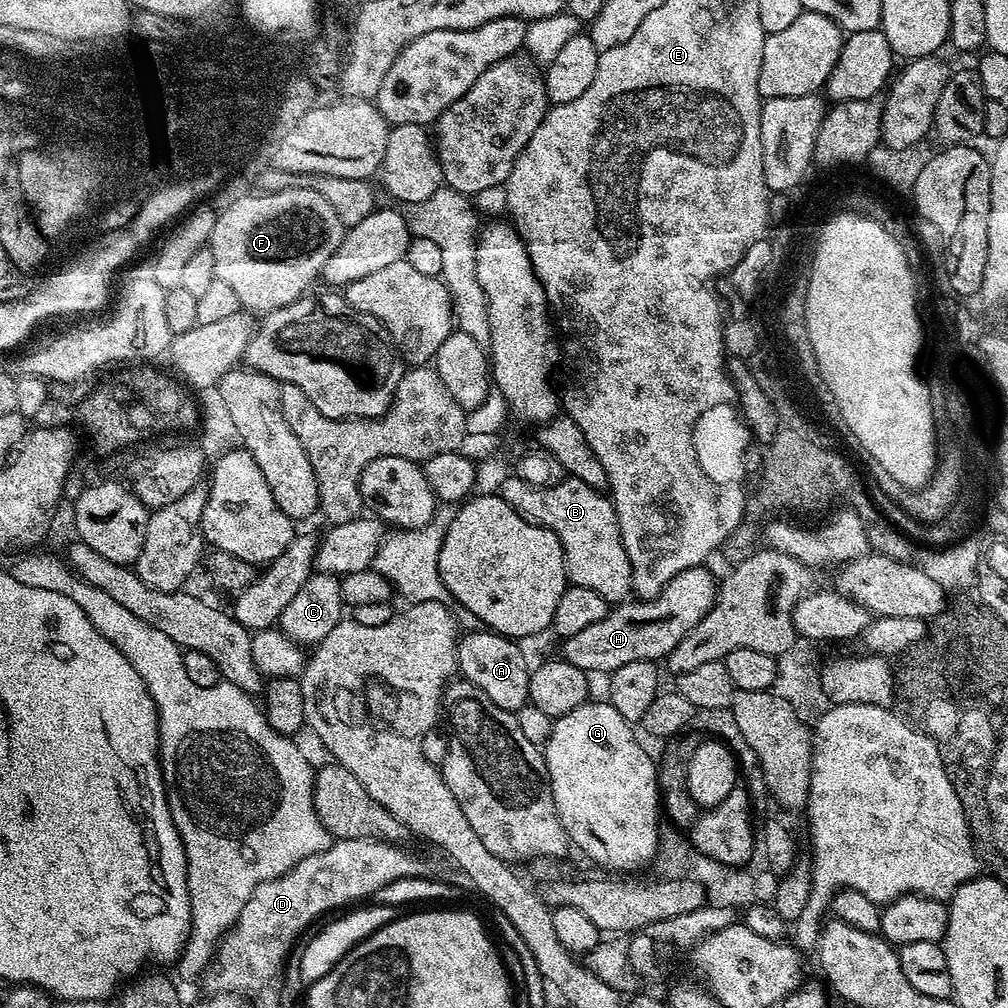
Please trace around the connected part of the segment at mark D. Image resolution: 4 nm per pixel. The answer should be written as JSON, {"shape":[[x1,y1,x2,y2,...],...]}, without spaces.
{"shape":[[337,839,326,850,302,858,302,862,286,874,262,882,254,894,250,894,246,906,242,906,242,914,234,927,224,933,214,953,216,968,209,967,203,973,207,991,253,994,266,987,275,976,277,979,290,955,288,947,311,920,331,908,355,905,363,901,360,900,363,896,375,897,380,888,398,879,423,877,426,872,423,858,407,852,406,848,380,840]]}

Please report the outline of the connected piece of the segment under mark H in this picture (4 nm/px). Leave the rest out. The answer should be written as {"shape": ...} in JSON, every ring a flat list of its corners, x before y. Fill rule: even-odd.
{"shape":[[706,567,687,568,673,578,657,596,629,598,608,611,602,622,586,626,577,636,563,641,563,659,583,672,610,674,626,662,663,661,688,631,697,626,717,600,718,580]]}

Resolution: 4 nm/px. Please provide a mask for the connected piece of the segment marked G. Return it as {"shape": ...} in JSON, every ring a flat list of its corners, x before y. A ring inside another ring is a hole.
{"shape":[[586,702,582,706,578,706,574,710,570,710,570,714,555,717,552,725,552,732,549,734,547,743,543,745,544,760,548,764,548,781,552,787,554,794,554,802,558,810,558,818,562,822,562,826,566,830,569,841,573,845,576,844,593,860,596,864,601,864,604,868,609,868,612,874,628,874,624,872,632,872,635,868,640,868,643,864,648,864,651,860,655,861,658,856,658,849,662,844,662,828,656,825,656,812,658,816,658,768,648,757,648,752,642,745,636,741,633,725,626,722,626,718,622,718,622,714,618,714,618,710,614,710,614,706,607,702,601,704,592,704]]}

